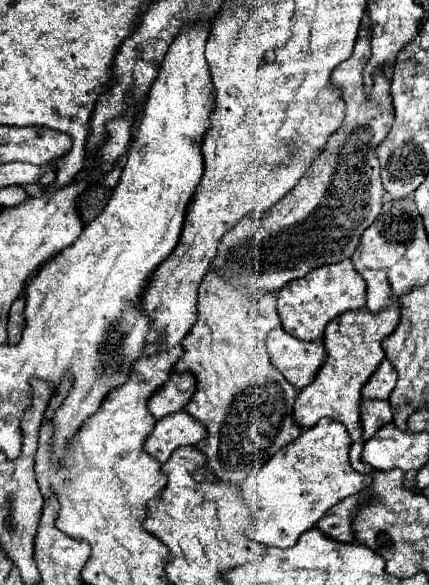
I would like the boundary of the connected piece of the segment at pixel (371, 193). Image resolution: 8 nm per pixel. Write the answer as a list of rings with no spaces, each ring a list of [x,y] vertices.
[[[361,25],[353,57],[333,71],[333,83],[341,87],[347,103],[345,119],[325,151],[315,159],[299,183],[279,199],[269,211],[253,219],[245,215],[221,241],[213,267],[221,269],[233,283],[247,285],[251,293],[277,291],[289,281],[305,277],[311,269],[339,263],[351,257],[359,245],[363,231],[381,211],[381,177],[375,147],[385,139],[393,123],[393,105],[389,95],[389,79],[377,71],[371,101],[365,101],[361,71],[371,55],[367,41],[367,25]]]

